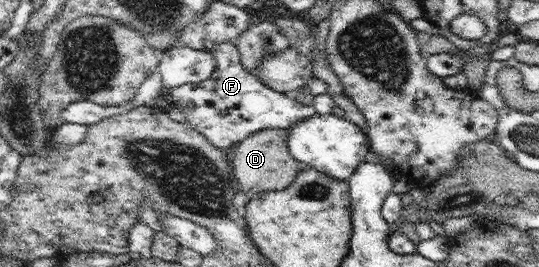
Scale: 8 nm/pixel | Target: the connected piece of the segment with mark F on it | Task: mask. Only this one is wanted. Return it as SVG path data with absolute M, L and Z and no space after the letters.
M222 42L222 44L214 46L209 52L212 52L214 59L217 61L212 75L206 81L201 81L200 83L186 83L174 89L167 89L167 91L164 91L164 97L168 99L171 107L180 109L186 116L186 122L190 124L190 127L193 127L198 133L206 136L214 147L231 151L250 134L256 133L261 129L280 128L288 130L299 121L314 117L317 114L312 104L304 105L296 101L296 98L292 94L280 93L264 85L251 72L246 71L241 64L241 57L235 43Z

